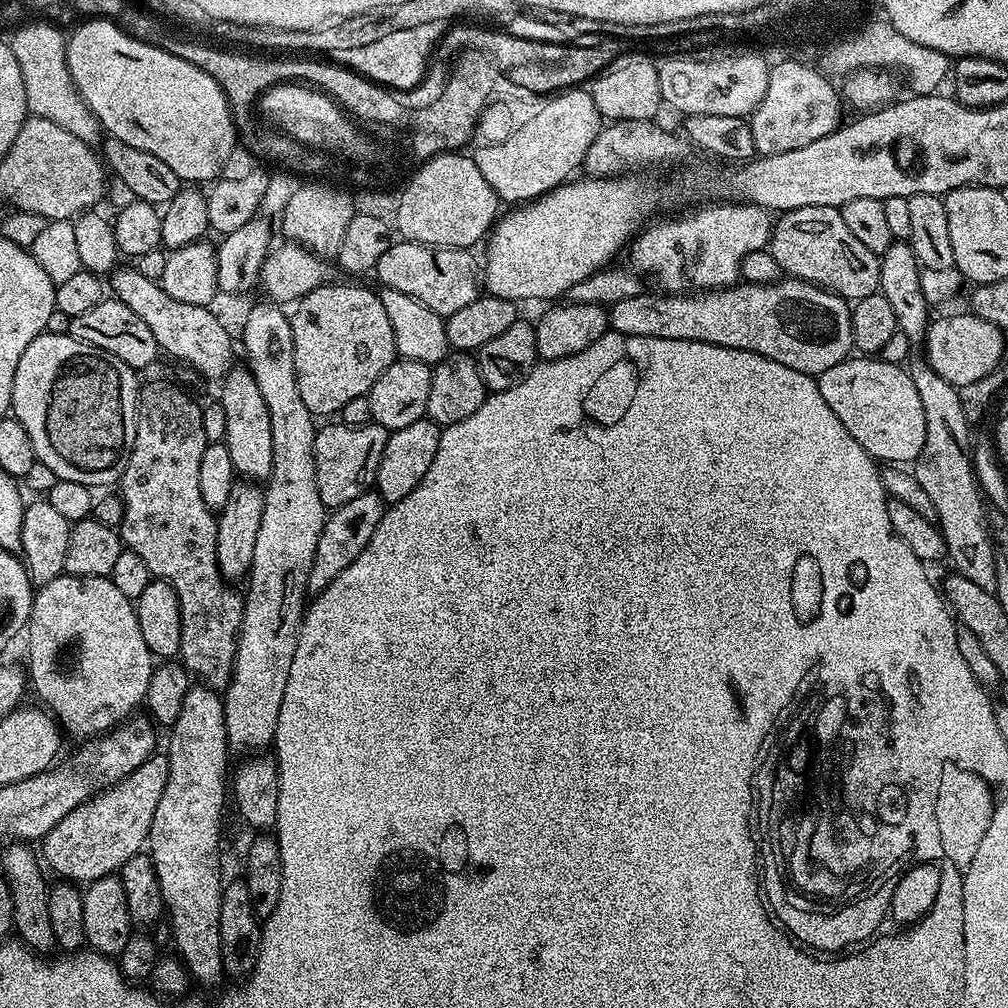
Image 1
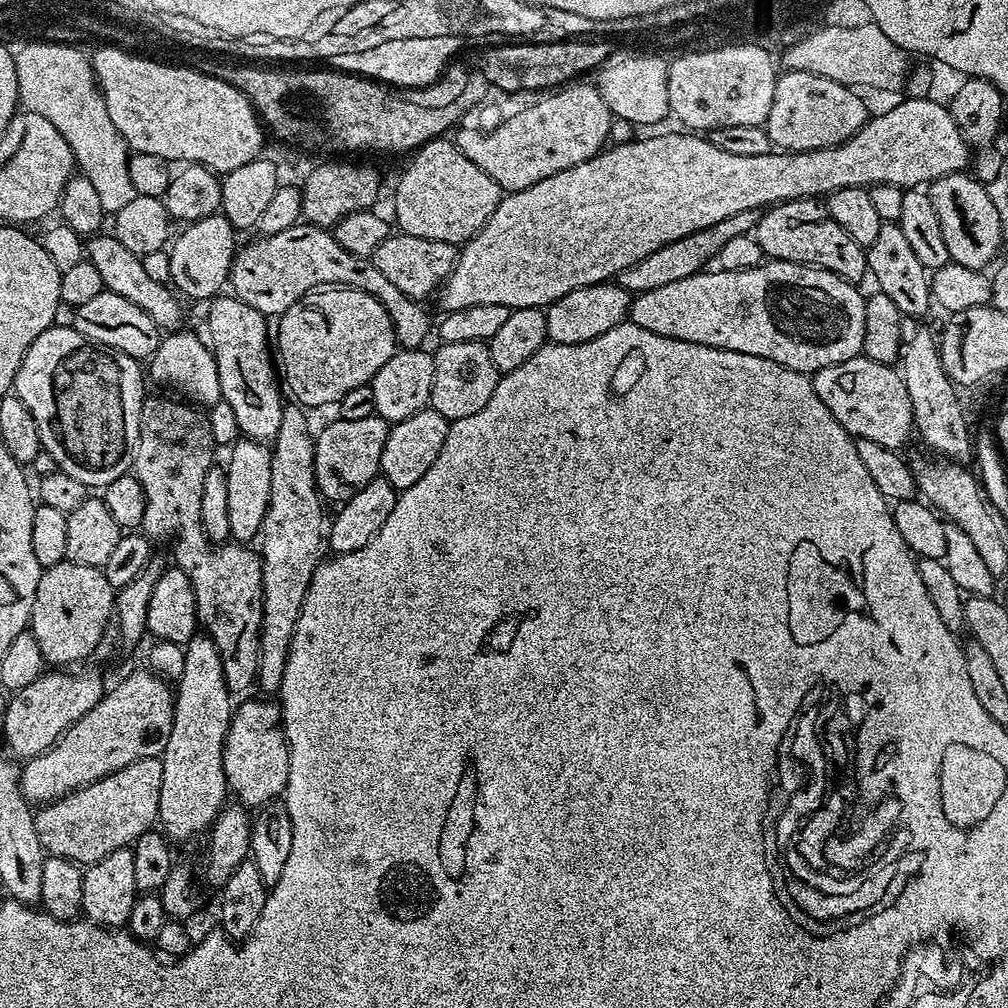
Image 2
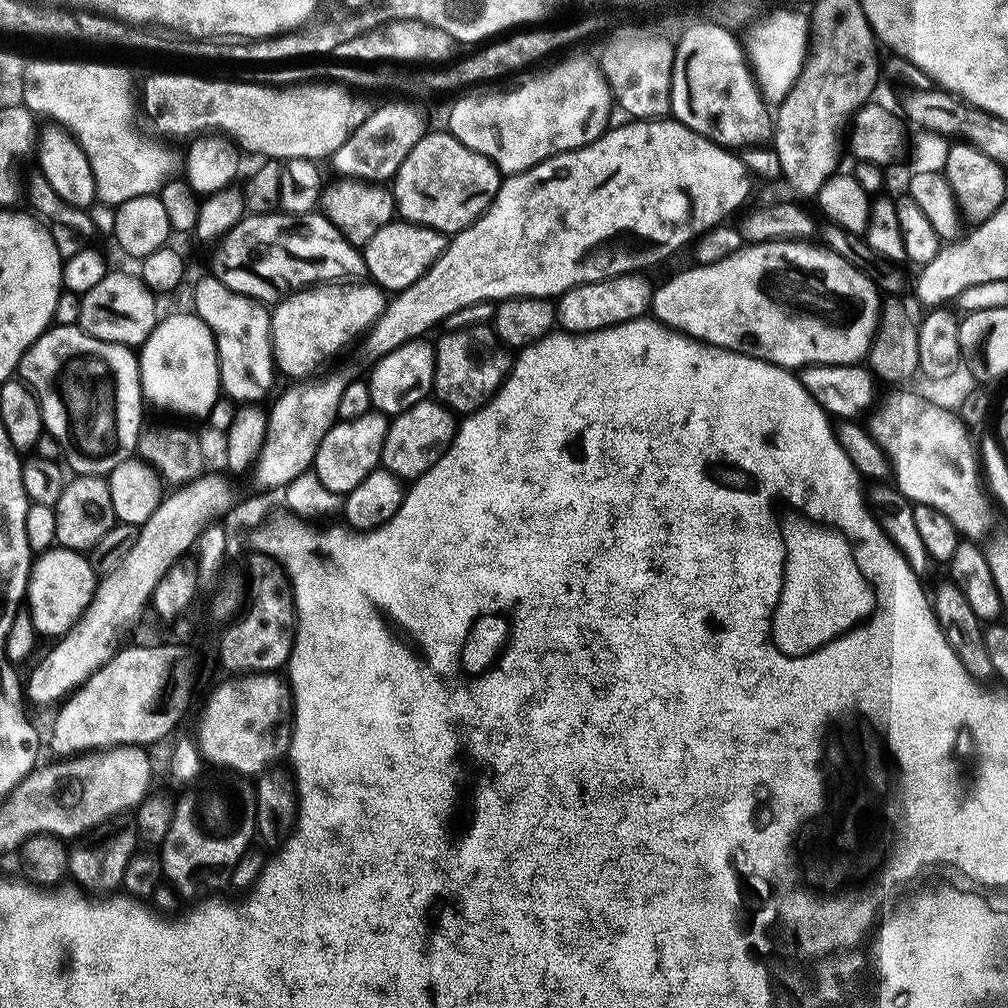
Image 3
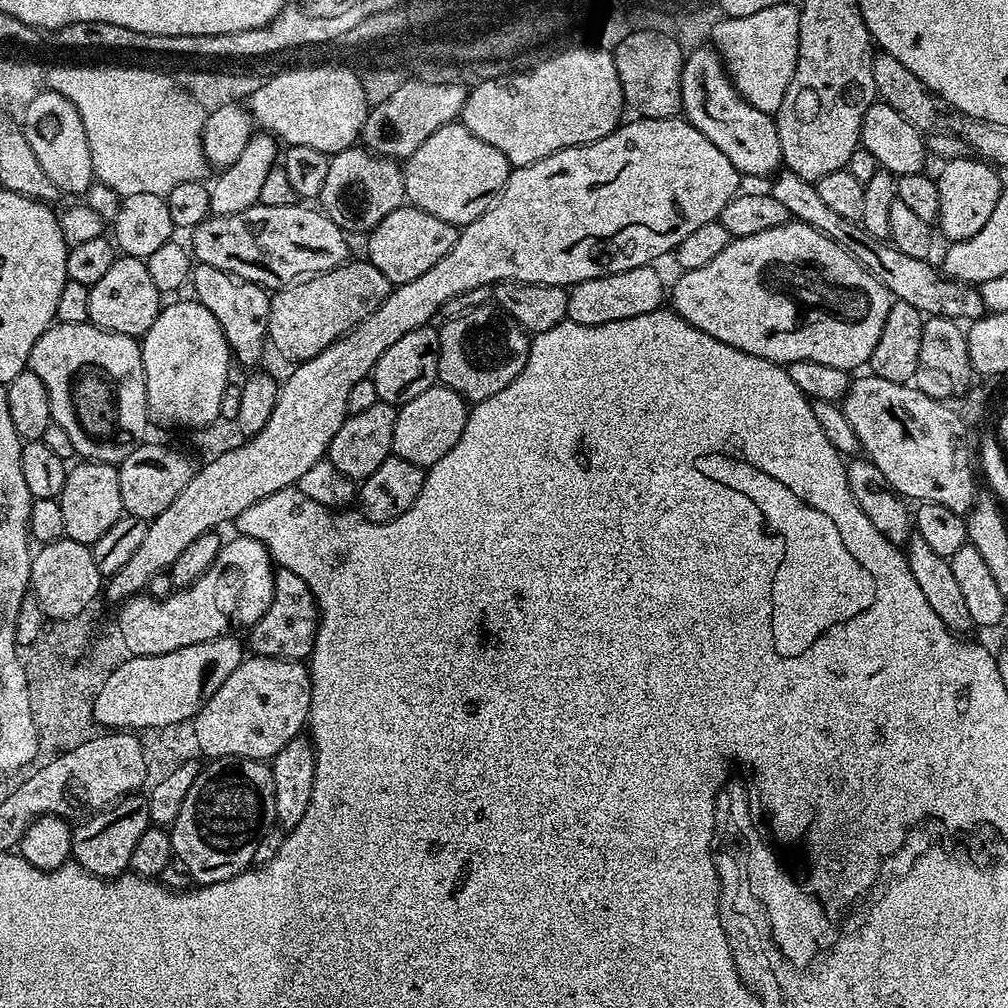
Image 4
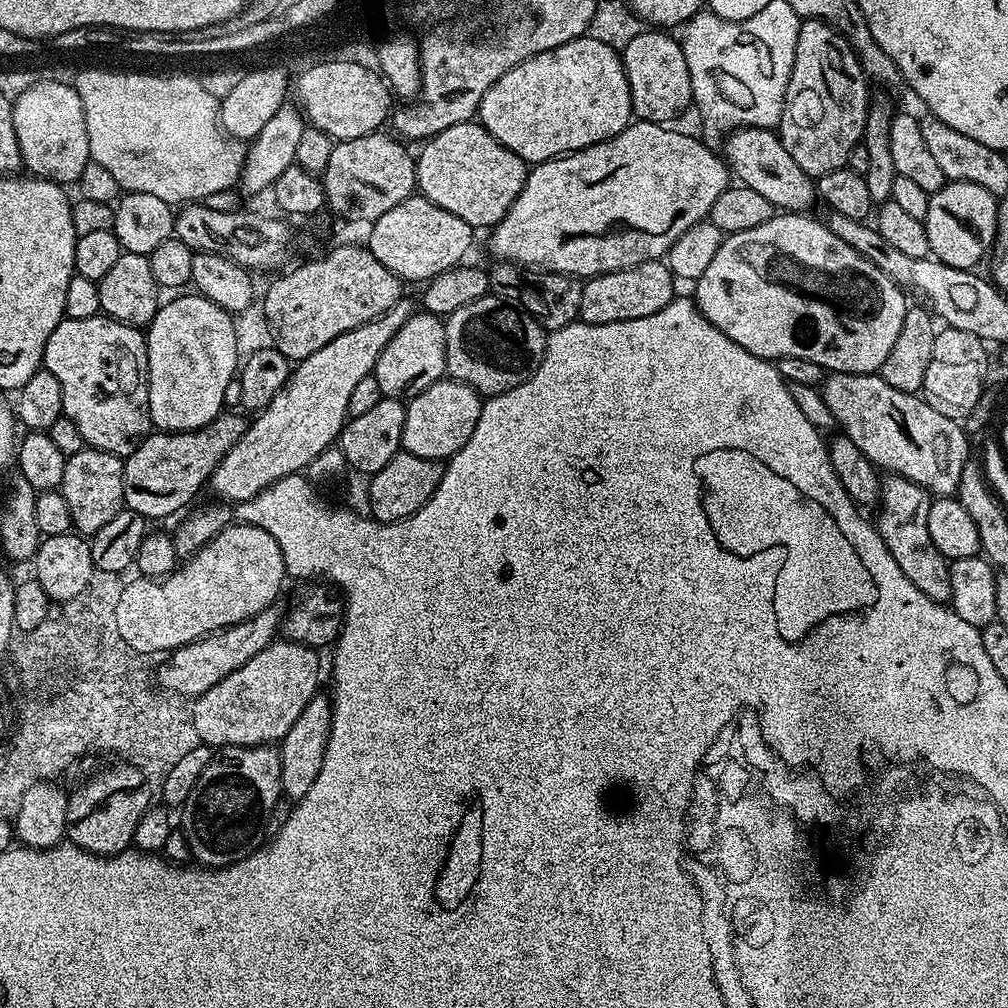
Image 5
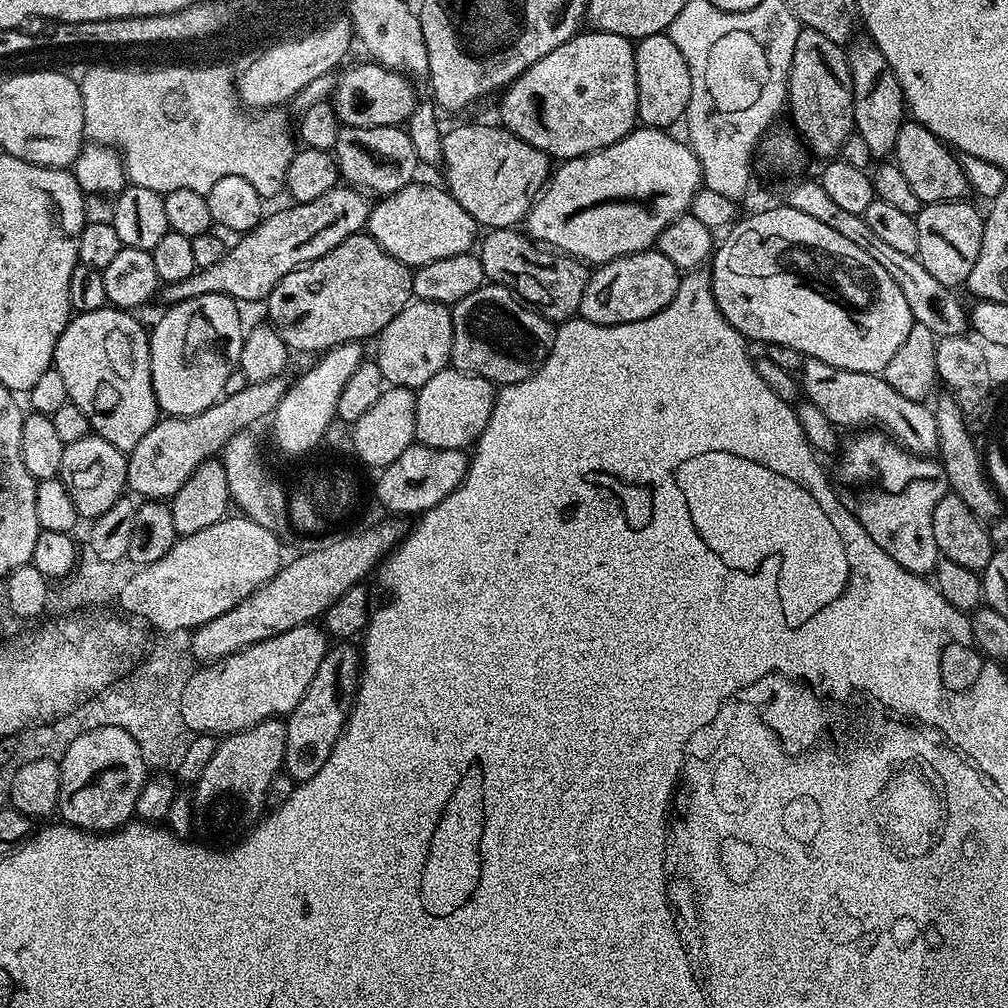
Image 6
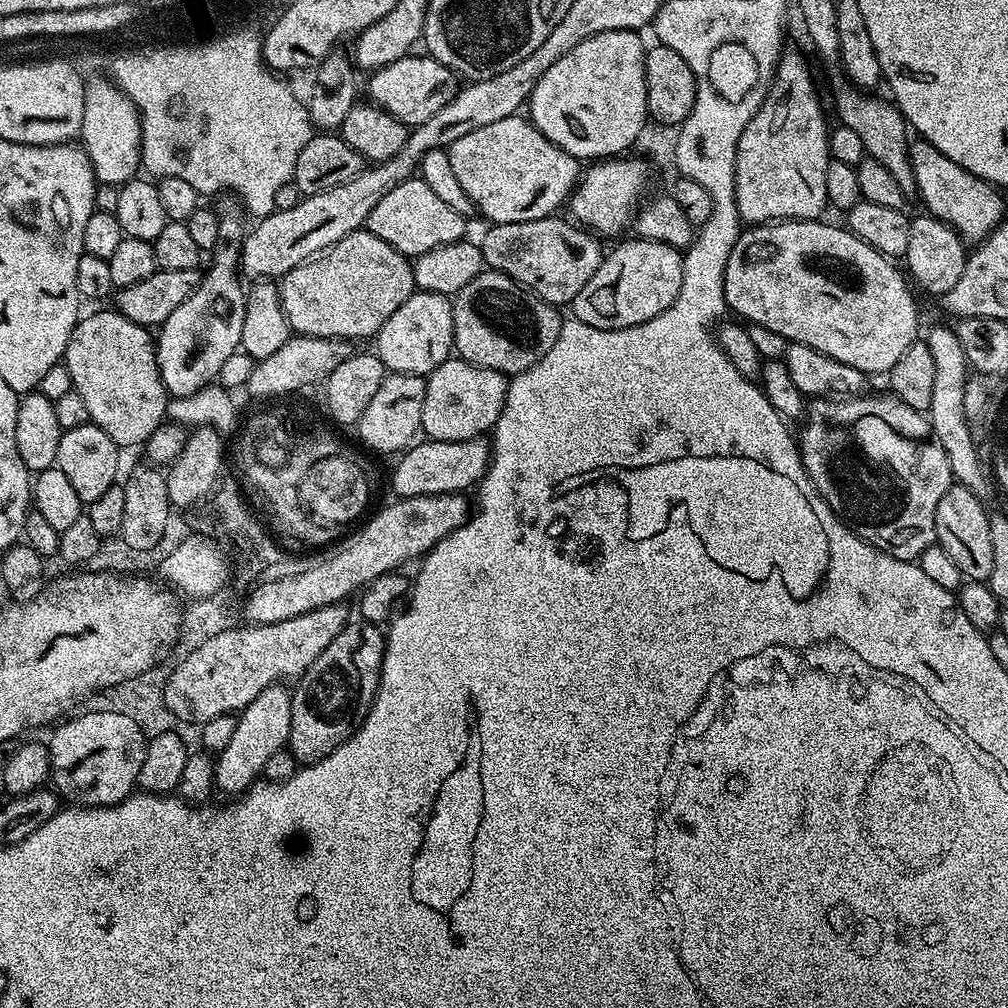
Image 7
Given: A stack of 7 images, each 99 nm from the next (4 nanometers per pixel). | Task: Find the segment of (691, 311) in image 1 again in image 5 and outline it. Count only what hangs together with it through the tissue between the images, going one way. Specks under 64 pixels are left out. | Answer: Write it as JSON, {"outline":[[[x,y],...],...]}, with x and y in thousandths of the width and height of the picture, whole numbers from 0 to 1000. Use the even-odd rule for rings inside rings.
{"outline":[[[792,210],[768,212],[763,218],[756,220],[756,224],[748,224],[748,228],[736,228],[719,233],[716,244],[712,248],[712,252],[708,252],[704,264],[700,264],[698,271],[688,279],[690,307],[713,329],[720,331],[720,335],[732,339],[732,343],[736,343],[736,347],[744,347],[744,351],[748,351],[757,357],[769,359],[776,355],[800,355],[822,370],[872,370],[875,359],[879,359],[879,351],[883,351],[883,347],[887,344],[887,339],[891,335],[891,330],[895,327],[895,315],[899,315],[903,305],[902,299],[897,299],[898,287],[885,279],[883,275],[880,275],[867,260],[852,251],[847,244],[840,243],[835,236],[831,236],[831,233],[821,226],[820,221],[813,219],[813,222],[812,219],[805,218],[804,215],[805,213]]]}

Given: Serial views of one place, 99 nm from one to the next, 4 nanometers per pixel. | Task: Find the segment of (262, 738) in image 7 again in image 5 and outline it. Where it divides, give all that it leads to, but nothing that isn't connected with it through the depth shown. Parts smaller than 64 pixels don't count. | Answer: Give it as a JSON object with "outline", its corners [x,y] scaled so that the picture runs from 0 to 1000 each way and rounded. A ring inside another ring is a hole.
{"outline":[[[255,738],[252,742],[220,742],[211,749],[210,755],[196,772],[195,778],[181,799],[177,813],[183,823],[185,835],[188,835],[190,852],[206,863],[227,861],[263,840],[267,828],[266,816],[272,800],[280,793],[278,780],[278,747],[273,741]]]}

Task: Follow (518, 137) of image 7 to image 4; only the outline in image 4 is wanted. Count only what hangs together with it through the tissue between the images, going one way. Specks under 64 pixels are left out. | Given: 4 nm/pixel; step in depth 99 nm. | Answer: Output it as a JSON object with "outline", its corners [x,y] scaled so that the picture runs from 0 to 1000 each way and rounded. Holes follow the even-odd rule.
{"outline":[[[449,121],[431,129],[431,133],[427,133],[427,137],[423,137],[423,141],[416,143],[411,153],[404,156],[399,167],[401,196],[408,205],[418,206],[423,212],[431,212],[431,216],[438,216],[447,222],[459,224],[472,217],[472,201],[479,194],[484,194],[487,190],[495,191],[499,188],[504,180],[505,170],[506,164],[498,149],[490,149],[486,141],[478,141],[478,137],[466,133],[466,129],[459,122]]]}

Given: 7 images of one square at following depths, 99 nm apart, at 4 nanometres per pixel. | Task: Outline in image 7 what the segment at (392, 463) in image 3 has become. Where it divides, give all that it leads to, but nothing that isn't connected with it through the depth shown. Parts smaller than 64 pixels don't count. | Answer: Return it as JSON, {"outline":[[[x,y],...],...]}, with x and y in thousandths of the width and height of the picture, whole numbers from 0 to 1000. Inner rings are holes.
{"outline":[[[445,355],[423,374],[423,395],[419,403],[420,432],[426,437],[458,438],[480,433],[491,426],[504,390],[505,374],[494,367],[464,361]]]}

